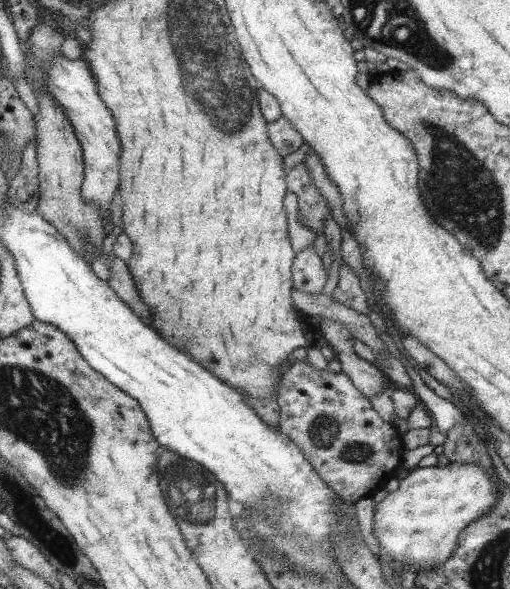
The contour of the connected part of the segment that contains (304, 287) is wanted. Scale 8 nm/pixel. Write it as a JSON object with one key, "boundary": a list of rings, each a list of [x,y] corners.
{"boundary":[[[312,243],[297,253],[295,259],[293,259],[291,279],[293,279],[295,291],[309,296],[319,296],[322,294],[327,276],[320,257],[315,254]]]}

